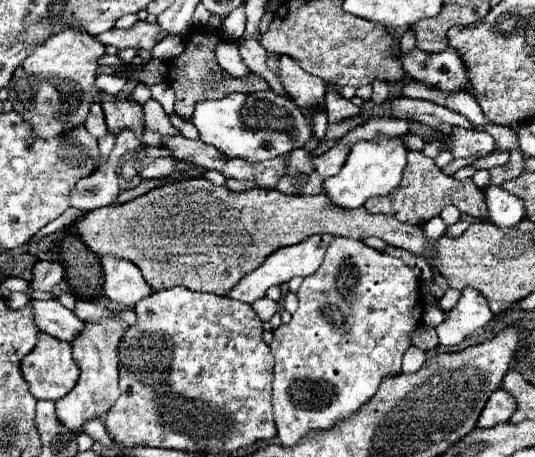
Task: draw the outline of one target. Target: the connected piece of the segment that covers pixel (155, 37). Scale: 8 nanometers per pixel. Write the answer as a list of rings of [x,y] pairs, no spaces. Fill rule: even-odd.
[[[136,22],[128,30],[112,28],[98,36],[98,40],[102,44],[112,44],[118,50],[124,50],[124,48],[152,50],[164,38],[166,38],[166,34],[162,34],[162,28],[158,24],[148,24],[148,22]]]

